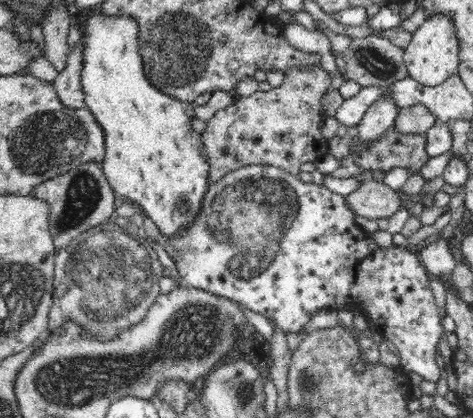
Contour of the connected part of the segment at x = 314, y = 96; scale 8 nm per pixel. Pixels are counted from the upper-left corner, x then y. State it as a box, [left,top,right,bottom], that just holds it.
[201,66,330,182]

